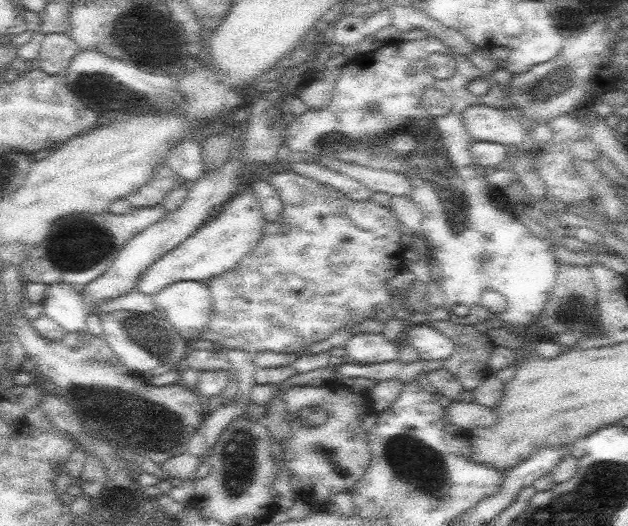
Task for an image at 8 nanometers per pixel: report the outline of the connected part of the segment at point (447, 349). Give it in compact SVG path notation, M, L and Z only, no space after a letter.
M413 324L407 332L409 344L411 344L423 360L442 360L448 359L456 350L456 344L445 336L439 329L433 328L428 324Z

